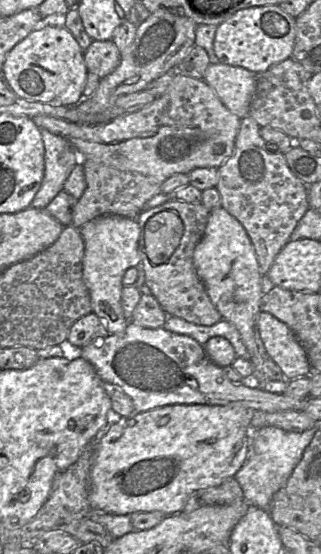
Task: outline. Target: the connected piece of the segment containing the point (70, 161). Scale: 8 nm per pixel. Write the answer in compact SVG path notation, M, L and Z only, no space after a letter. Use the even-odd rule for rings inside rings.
M45 129L40 131L45 146L45 171L30 207L45 209L63 190L65 181L80 160L80 155L66 138Z

